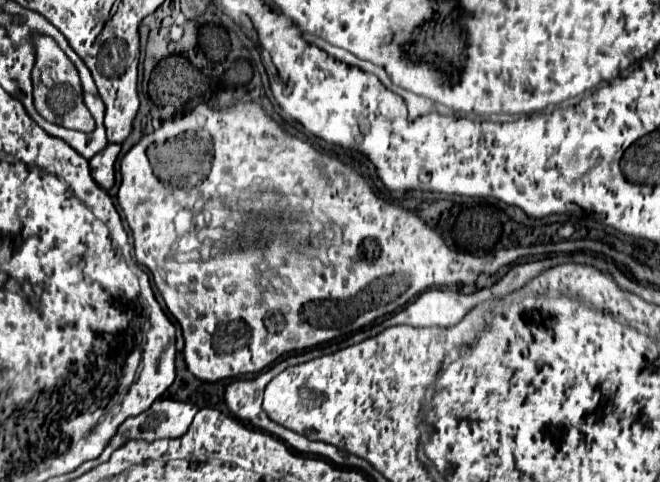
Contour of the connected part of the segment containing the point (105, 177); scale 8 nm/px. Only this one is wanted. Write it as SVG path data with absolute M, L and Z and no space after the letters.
M108 144L94 156L94 160L90 160L90 170L94 172L92 178L104 190L110 190L114 186L114 162L118 152L120 152L118 144Z

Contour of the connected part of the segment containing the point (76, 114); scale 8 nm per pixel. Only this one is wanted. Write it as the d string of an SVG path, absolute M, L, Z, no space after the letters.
M48 36L36 38L36 64L32 70L32 80L34 80L34 106L42 118L46 118L52 124L80 132L92 132L96 128L92 114L84 106L76 68L72 68L68 56Z

